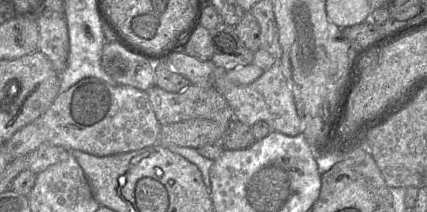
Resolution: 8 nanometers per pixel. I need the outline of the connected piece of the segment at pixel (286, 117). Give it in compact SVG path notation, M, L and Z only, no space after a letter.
M275 64L254 82L248 85L240 85L230 81L226 77L224 69L215 67L213 84L222 93L233 111L233 117L248 126L253 126L259 121L268 123L272 131L280 132L288 136L302 134L302 122L298 116L293 93L283 75L281 64Z

